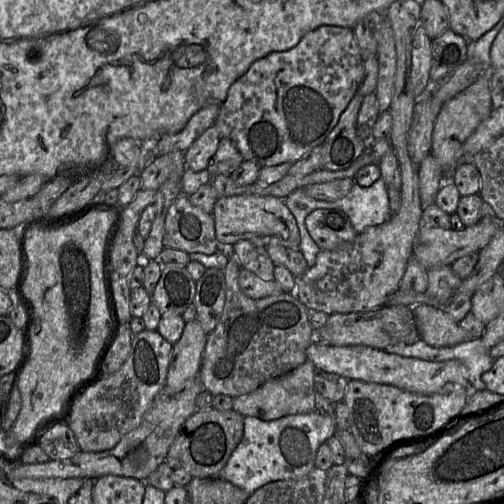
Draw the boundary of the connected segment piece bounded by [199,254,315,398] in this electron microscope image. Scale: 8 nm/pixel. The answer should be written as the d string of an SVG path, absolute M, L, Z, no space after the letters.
M230 255L224 277L226 301L219 323L208 334L199 371L202 388L213 396L225 394L232 398L249 394L266 382L281 377L302 365L306 350L313 342L315 331L309 320L309 309L294 295L281 293L262 299L251 299L240 289L238 277L241 267L234 255Z

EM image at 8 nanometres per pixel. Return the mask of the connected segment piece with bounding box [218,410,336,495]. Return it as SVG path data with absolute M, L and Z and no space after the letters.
M317 410L306 414L287 415L272 421L262 421L252 416L244 416L243 438L231 454L225 467L220 471L218 478L234 484L248 495L273 481L300 479L315 468L318 448L334 436L335 432L335 418L321 415Z

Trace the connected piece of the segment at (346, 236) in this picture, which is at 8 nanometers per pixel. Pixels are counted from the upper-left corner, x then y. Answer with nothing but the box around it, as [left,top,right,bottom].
[305,209,358,250]

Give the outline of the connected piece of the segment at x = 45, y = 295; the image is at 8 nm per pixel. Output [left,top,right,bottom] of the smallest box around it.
[5,211,113,449]

